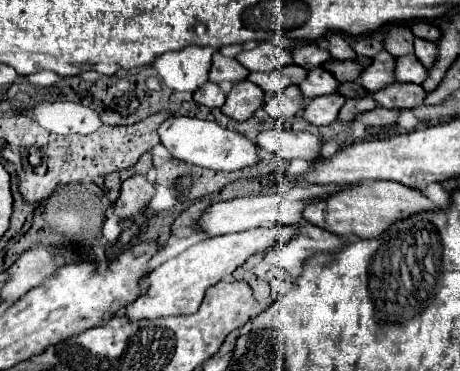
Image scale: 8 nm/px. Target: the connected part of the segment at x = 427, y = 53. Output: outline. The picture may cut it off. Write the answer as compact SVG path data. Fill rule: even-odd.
M416 38L414 40L414 48L416 48L416 58L424 64L424 68L432 68L432 64L436 62L436 56L438 56L438 48L434 42L428 42L428 40L422 40L422 38Z

